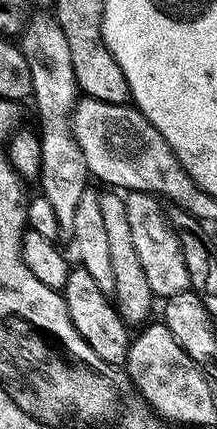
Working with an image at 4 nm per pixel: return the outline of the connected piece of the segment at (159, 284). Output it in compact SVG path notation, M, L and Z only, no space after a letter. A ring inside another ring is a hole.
M131 190L125 195L124 212L128 212L128 225L132 232L132 241L136 248L136 257L144 268L148 279L148 288L156 292L181 292L189 290L189 274L184 264L184 254L180 248L177 232L167 218L167 211L162 208L157 197L144 191Z

